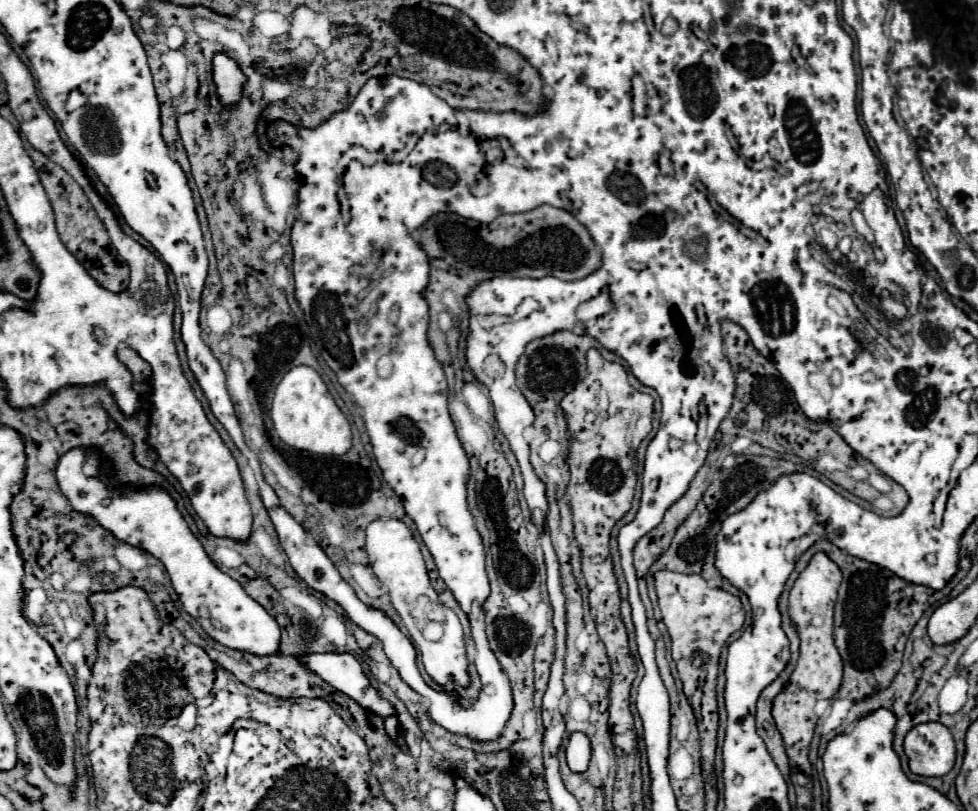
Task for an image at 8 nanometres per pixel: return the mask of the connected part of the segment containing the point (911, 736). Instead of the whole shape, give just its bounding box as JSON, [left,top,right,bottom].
[904,725,954,777]

